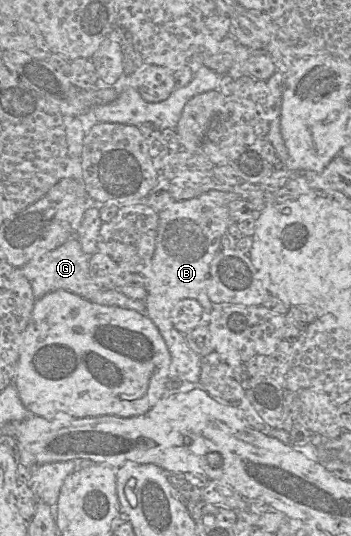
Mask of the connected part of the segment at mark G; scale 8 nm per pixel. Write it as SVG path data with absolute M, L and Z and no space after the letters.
M75 235L54 250L32 259L25 264L21 270L26 279L30 282L36 299L43 297L49 292L63 289L96 304L117 306L136 310L139 313L145 313L146 305L144 300L134 300L122 294L118 289L105 288L96 284L90 276L89 257L89 255L82 251L80 241Z

